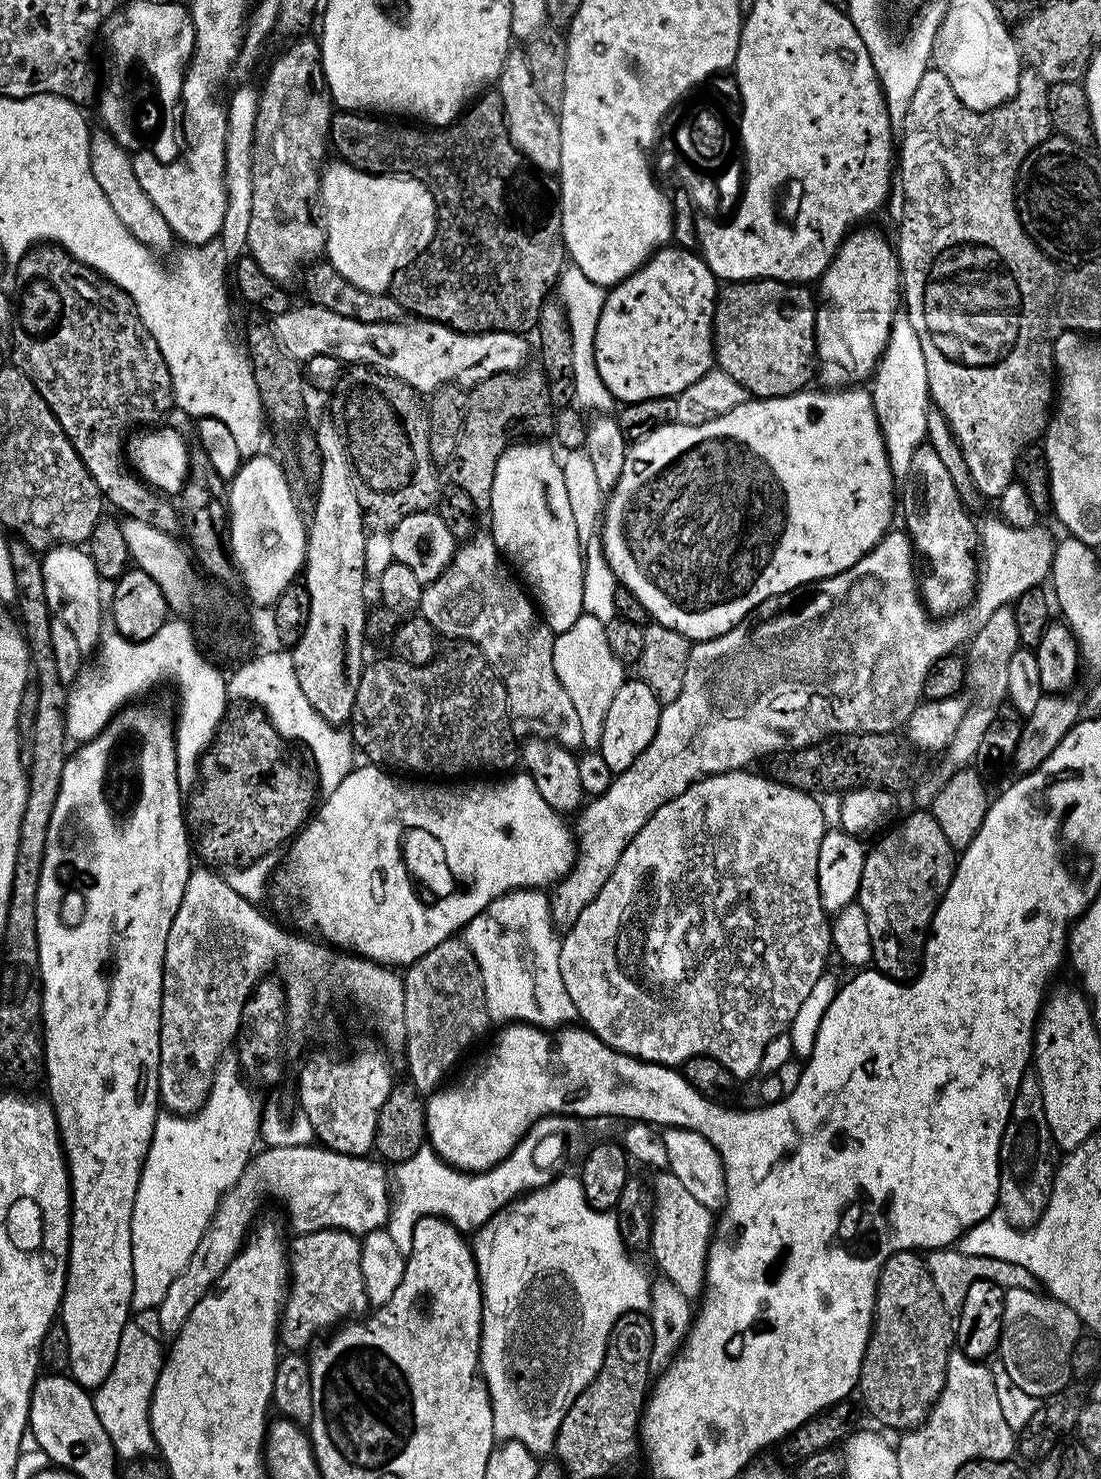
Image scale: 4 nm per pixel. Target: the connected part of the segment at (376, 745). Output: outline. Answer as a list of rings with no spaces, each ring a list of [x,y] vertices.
[[[467,642],[457,643],[457,648],[453,652],[437,655],[436,659],[428,664],[411,664],[399,658],[391,658],[392,660],[380,660],[377,664],[372,664],[369,668],[365,667],[360,673],[360,681],[356,687],[356,701],[354,702],[354,710],[350,721],[350,735],[353,739],[355,747],[364,752],[364,757],[369,763],[377,766],[387,766],[394,768],[398,764],[408,770],[414,772],[422,772],[424,774],[460,774],[470,770],[478,770],[486,768],[488,770],[506,770],[512,767],[515,762],[519,761],[520,748],[518,742],[516,744],[512,724],[513,717],[508,711],[508,695],[506,694],[506,686],[500,675],[498,675],[490,666],[490,662],[481,654],[480,649],[475,644]]]

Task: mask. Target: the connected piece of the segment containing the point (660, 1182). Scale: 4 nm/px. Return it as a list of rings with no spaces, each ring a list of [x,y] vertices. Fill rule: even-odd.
[[[660,1170],[651,1177],[652,1189],[652,1243],[650,1253],[661,1268],[663,1277],[674,1282],[686,1298],[695,1301],[704,1290],[704,1275],[708,1261],[708,1247],[714,1235],[713,1209],[702,1206],[678,1178],[667,1170]]]

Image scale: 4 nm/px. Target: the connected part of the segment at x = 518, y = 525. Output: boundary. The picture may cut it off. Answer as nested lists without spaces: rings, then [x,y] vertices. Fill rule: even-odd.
[[[514,442],[498,458],[488,512],[492,514],[490,535],[496,548],[535,587],[532,592],[544,622],[555,635],[560,635],[584,614],[583,547],[575,529],[561,461],[544,443]]]

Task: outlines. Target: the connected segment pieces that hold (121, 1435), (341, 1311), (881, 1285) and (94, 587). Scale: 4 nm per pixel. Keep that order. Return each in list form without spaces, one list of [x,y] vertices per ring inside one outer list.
[[[134,1320],[123,1327],[119,1339],[118,1355],[114,1369],[93,1393],[95,1412],[117,1455],[124,1460],[136,1460],[149,1455],[155,1449],[152,1426],[149,1422],[149,1406],[152,1404],[153,1390],[164,1361],[161,1341],[144,1330]]]
[[[327,1228],[297,1235],[295,1239],[288,1254],[290,1283],[278,1340],[288,1352],[303,1353],[319,1332],[327,1333],[353,1318],[363,1317],[370,1305],[362,1276],[361,1237],[346,1230]]]
[[[915,1251],[895,1252],[894,1255],[880,1267],[880,1277],[876,1283],[876,1323],[872,1325],[872,1333],[870,1340],[866,1346],[866,1354],[862,1358],[862,1370],[860,1371],[860,1383],[858,1385],[858,1396],[864,1399],[867,1415],[873,1416],[881,1420],[885,1429],[900,1428],[899,1430],[907,1430],[916,1428],[922,1424],[928,1416],[928,1411],[936,1405],[937,1398],[942,1394],[944,1383],[946,1382],[946,1366],[950,1354],[954,1350],[956,1343],[956,1330],[954,1327],[954,1316],[946,1310],[946,1306],[942,1302],[942,1298],[938,1294],[938,1290],[934,1286],[934,1278],[930,1278],[928,1266],[923,1255],[917,1254]]]
[[[57,544],[47,549],[42,556],[42,578],[46,578],[46,602],[55,619],[66,622],[74,633],[78,650],[91,653],[99,645],[99,620],[102,599],[102,581],[94,570],[94,562],[83,547],[70,544]]]

